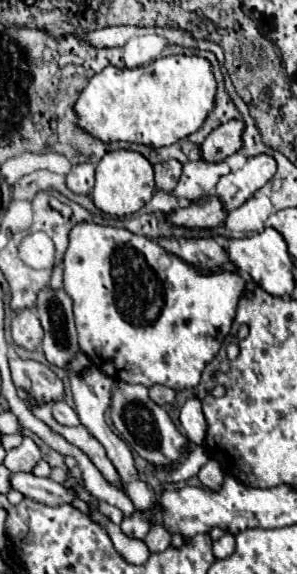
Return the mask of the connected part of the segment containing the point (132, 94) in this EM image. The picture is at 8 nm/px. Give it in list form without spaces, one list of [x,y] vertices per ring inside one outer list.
[[[162,57],[136,69],[106,67],[88,81],[74,103],[76,127],[102,143],[126,141],[158,149],[198,131],[212,109],[214,95],[216,81],[210,63],[200,57]]]

